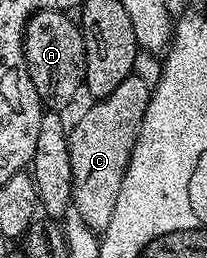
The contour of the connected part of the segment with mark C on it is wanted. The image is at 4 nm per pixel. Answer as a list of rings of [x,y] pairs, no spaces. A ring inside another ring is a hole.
[[[140,75],[123,79],[111,95],[94,100],[93,106],[78,119],[72,122],[69,129],[69,154],[71,155],[71,179],[73,180],[72,208],[91,227],[93,232],[104,234],[105,228],[111,223],[111,215],[115,215],[115,199],[119,199],[119,187],[123,187],[123,179],[127,175],[127,167],[131,163],[131,151],[137,142],[139,127],[143,123],[143,115],[147,111],[150,82],[145,82]]]

